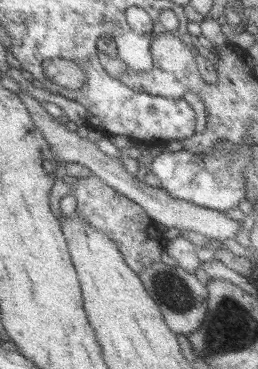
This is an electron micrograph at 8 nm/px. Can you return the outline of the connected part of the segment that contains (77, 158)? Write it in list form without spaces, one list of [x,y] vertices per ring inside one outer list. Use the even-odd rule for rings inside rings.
[[[18,93],[19,101],[23,103],[23,107],[27,109],[27,115],[31,117],[35,129],[43,135],[45,143],[49,148],[50,155],[57,161],[64,164],[79,164],[86,167],[90,176],[99,178],[103,183],[106,183],[111,189],[119,192],[123,197],[130,199],[136,203],[156,224],[160,224],[165,228],[173,228],[179,231],[192,231],[211,240],[234,240],[239,233],[239,222],[231,220],[224,212],[215,211],[206,207],[199,207],[188,201],[181,201],[171,197],[166,191],[160,187],[153,188],[140,177],[133,177],[127,173],[122,161],[118,158],[111,158],[104,155],[95,144],[87,139],[81,139],[75,132],[69,132],[66,125],[61,125],[59,119],[48,115],[43,110],[43,104],[38,103],[31,97],[27,97],[24,93]]]

